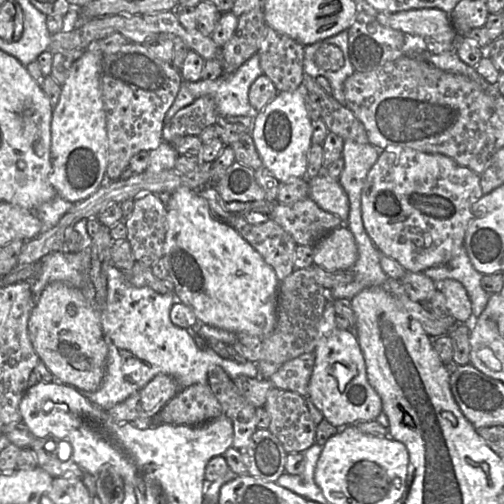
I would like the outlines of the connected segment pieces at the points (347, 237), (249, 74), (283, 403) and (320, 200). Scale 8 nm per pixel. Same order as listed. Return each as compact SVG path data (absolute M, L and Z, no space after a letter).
M345 225L320 239L313 250L313 265L328 271L350 270L358 259L354 235Z
M255 54L234 73L223 74L214 81L184 81L184 85L195 99L204 96L212 98L218 115L254 118L259 111L254 110L250 105L248 93L252 83L261 75L263 72L260 67L260 59Z
M271 388L263 408L270 416L267 429L279 439L287 453L305 452L315 444L317 424L301 395Z
M317 175L309 182L309 197L323 210L347 222L350 210L348 196L338 180Z

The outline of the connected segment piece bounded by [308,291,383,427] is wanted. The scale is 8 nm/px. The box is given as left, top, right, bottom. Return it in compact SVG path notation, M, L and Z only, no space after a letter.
M326 292L326 305L314 349L315 364L308 385L308 396L325 420L333 426L374 421L382 413L382 400L367 379L365 359L353 330L341 330L335 319L334 298Z

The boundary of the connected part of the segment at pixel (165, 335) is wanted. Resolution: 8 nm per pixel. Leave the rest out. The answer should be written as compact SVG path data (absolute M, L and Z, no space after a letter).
M111 266L106 271L107 294L104 309L100 315L100 321L105 342L108 346L108 357L105 366L105 374L100 387L95 391L81 391L93 404L107 411L118 403L123 402L128 397L142 389L148 382L159 374L171 376L180 389L185 389L194 384L208 384L208 371L211 367L221 367L228 376L233 379L237 376L256 378L259 367L255 363L237 363L224 359L216 354L212 349L200 349L194 339L196 334L207 340L218 340L234 345L237 333L217 328L208 324L200 323L192 329L183 329L175 326L170 319L172 306L179 302L174 293L159 294L149 287L135 287L127 279L121 270Z

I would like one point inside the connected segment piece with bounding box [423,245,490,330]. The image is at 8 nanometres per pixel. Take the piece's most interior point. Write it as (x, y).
(459, 267)

